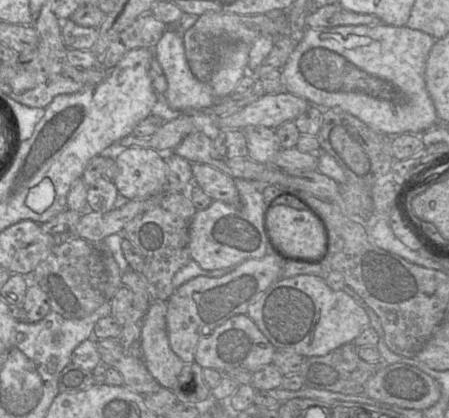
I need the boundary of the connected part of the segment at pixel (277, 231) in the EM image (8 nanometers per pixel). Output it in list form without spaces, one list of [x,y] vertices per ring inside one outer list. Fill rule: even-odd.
[[[280,204],[267,207],[265,233],[276,254],[284,259],[315,262],[324,248],[323,230],[318,220],[308,211]]]

